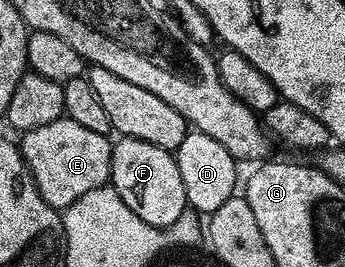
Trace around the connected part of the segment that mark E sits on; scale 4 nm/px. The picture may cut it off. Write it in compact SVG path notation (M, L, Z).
M63 115L52 123L44 123L44 127L21 134L20 148L44 203L56 210L64 211L76 203L80 195L88 195L88 191L96 191L110 180L111 138L105 133L88 131L88 127L76 123L71 117Z

